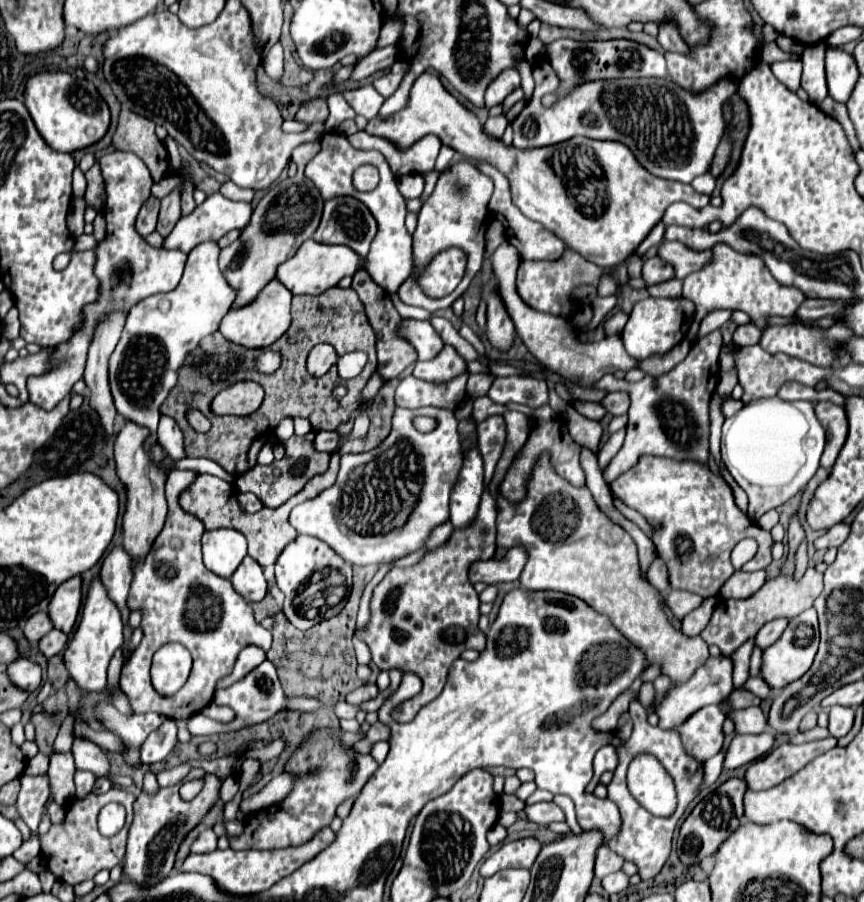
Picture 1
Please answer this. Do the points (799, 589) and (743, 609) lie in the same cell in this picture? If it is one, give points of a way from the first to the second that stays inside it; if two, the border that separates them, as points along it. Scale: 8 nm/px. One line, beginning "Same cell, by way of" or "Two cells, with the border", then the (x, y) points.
Same cell, by way of (769, 598)

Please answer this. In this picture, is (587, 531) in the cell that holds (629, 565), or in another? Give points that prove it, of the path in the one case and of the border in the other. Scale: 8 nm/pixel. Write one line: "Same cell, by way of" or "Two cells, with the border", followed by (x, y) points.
Same cell, by way of (601, 549)

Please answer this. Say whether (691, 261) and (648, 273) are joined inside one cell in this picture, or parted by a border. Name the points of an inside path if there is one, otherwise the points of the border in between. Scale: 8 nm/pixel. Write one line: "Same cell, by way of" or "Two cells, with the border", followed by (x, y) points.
Two cells, with the border (658, 256), (659, 258), (662, 258), (664, 261), (667, 261), (669, 262), (669, 264), (673, 265), (673, 268), (675, 269), (675, 278)

